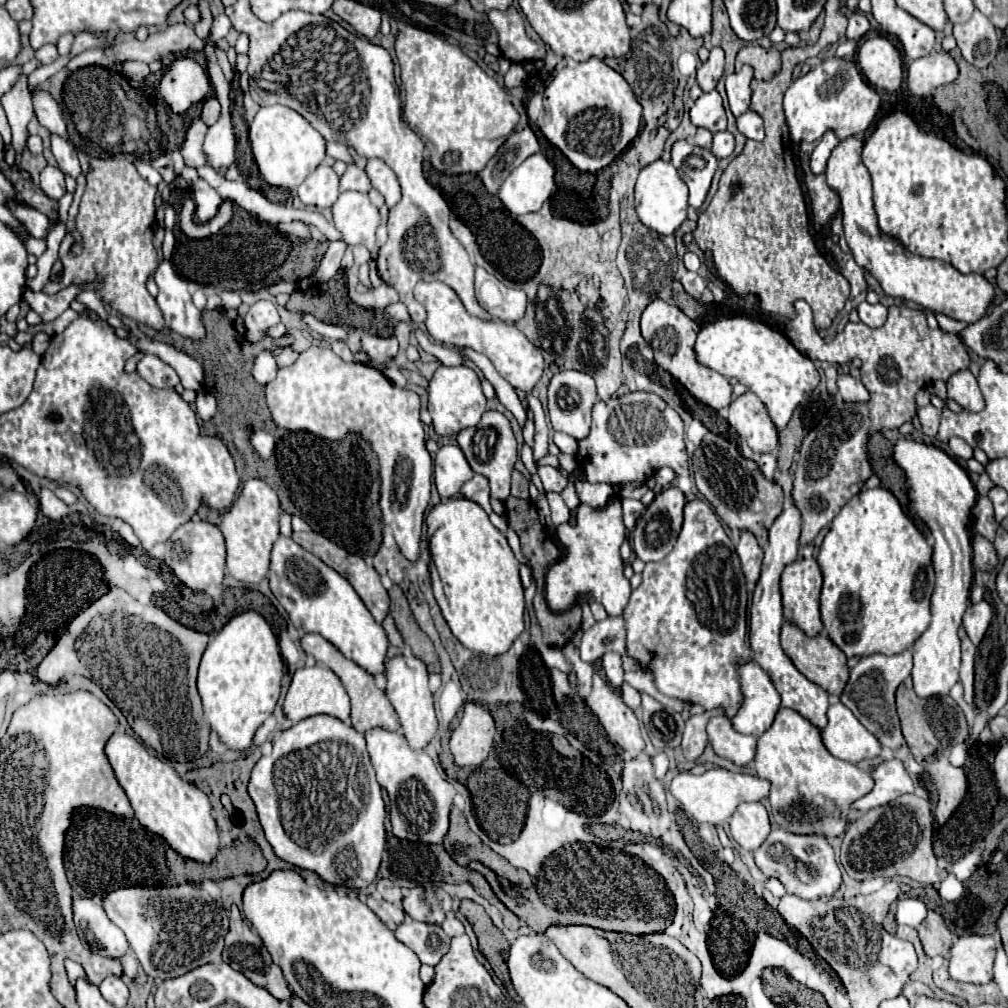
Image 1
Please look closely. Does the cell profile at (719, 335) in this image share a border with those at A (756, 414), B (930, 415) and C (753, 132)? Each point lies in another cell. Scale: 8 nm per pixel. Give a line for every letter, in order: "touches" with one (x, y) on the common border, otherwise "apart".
A: touches (765, 408)
B: apart
C: apart

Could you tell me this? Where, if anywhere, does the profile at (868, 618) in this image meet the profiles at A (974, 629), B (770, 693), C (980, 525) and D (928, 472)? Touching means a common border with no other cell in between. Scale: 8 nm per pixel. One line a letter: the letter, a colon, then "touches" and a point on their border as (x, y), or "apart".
A: apart
B: apart
C: apart
D: touches (930, 597)

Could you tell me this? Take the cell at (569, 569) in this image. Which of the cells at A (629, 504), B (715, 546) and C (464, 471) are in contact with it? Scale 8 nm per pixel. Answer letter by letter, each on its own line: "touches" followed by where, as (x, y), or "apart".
A: touches (621, 514)
B: touches (628, 601)
C: apart

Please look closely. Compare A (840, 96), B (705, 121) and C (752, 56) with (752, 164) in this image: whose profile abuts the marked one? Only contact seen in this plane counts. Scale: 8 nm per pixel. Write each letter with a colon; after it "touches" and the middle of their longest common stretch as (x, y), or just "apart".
A: touches (785, 116)
B: apart
C: touches (775, 75)

